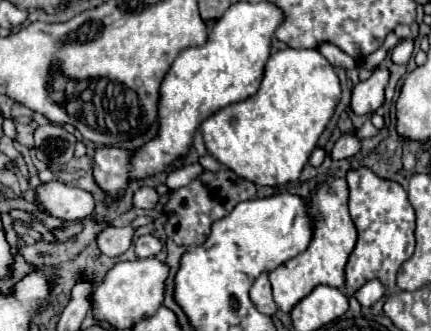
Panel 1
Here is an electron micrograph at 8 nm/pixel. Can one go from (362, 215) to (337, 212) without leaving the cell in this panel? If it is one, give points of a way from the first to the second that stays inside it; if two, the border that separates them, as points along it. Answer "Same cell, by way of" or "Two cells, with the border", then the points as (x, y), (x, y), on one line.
Two cells, with the border (343, 290), (345, 285), (345, 266), (358, 238), (355, 223), (349, 212), (349, 187), (346, 178)

